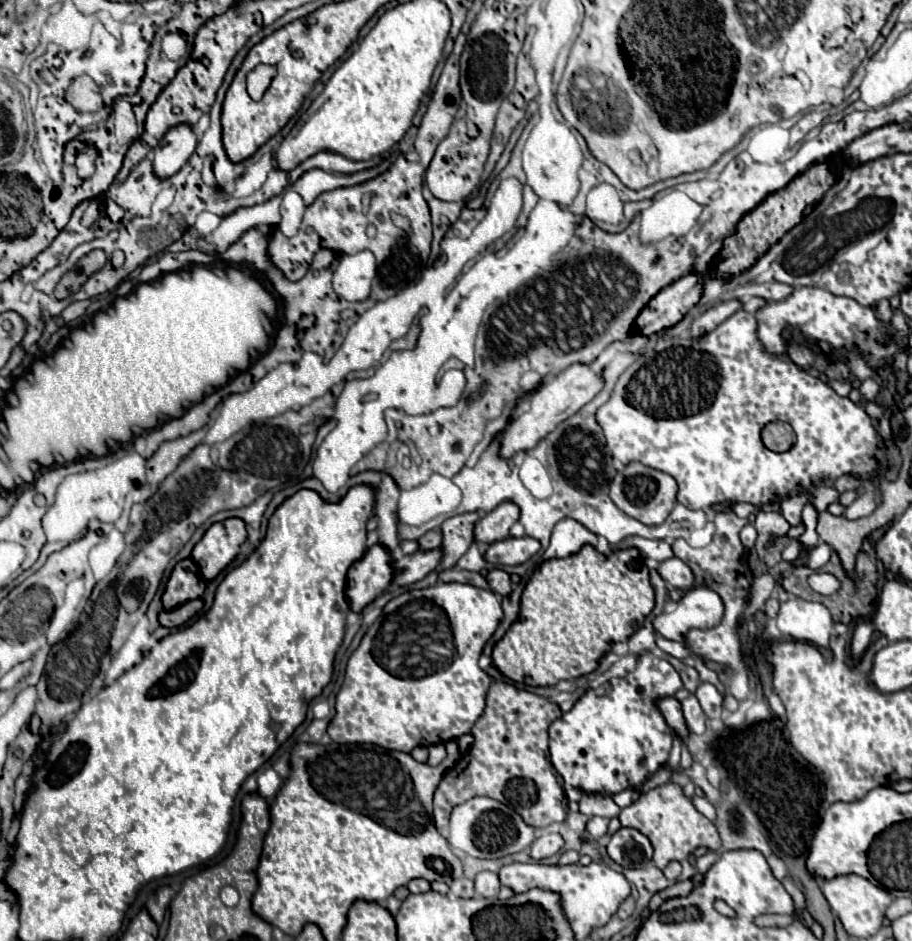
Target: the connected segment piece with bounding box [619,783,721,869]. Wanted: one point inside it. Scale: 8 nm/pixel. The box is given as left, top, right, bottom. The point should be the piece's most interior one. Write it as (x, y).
(675, 828)

